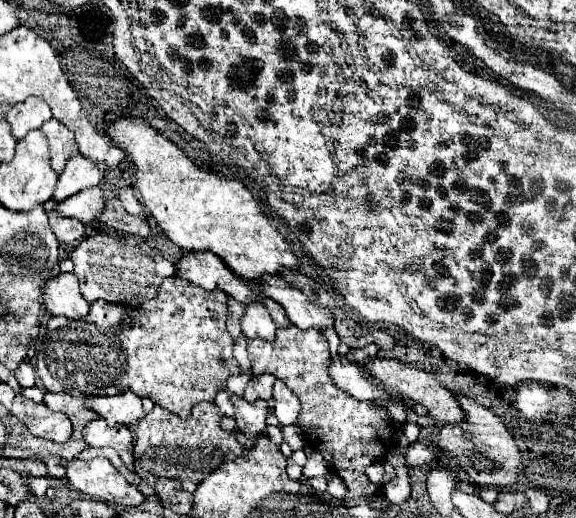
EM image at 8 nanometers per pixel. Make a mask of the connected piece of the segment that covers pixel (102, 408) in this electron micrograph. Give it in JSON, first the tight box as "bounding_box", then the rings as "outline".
{"bounding_box":[84,392,144,426],"outline":[[[122,392],[116,396],[88,396],[84,398],[84,406],[98,412],[108,422],[108,426],[126,426],[144,416],[142,402],[132,392]]]}

